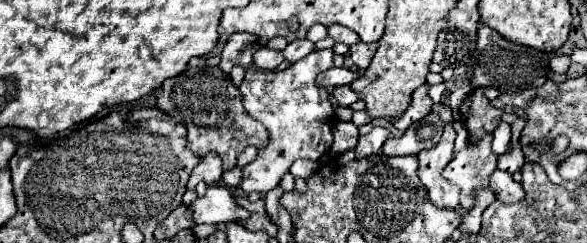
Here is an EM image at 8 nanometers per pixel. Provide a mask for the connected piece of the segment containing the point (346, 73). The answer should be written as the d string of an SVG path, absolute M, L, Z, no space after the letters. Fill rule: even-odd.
M329 68L327 72L321 72L321 74L319 74L317 84L323 86L323 88L329 88L329 86L335 88L335 86L351 84L355 78L357 78L357 74L351 72L349 68Z

